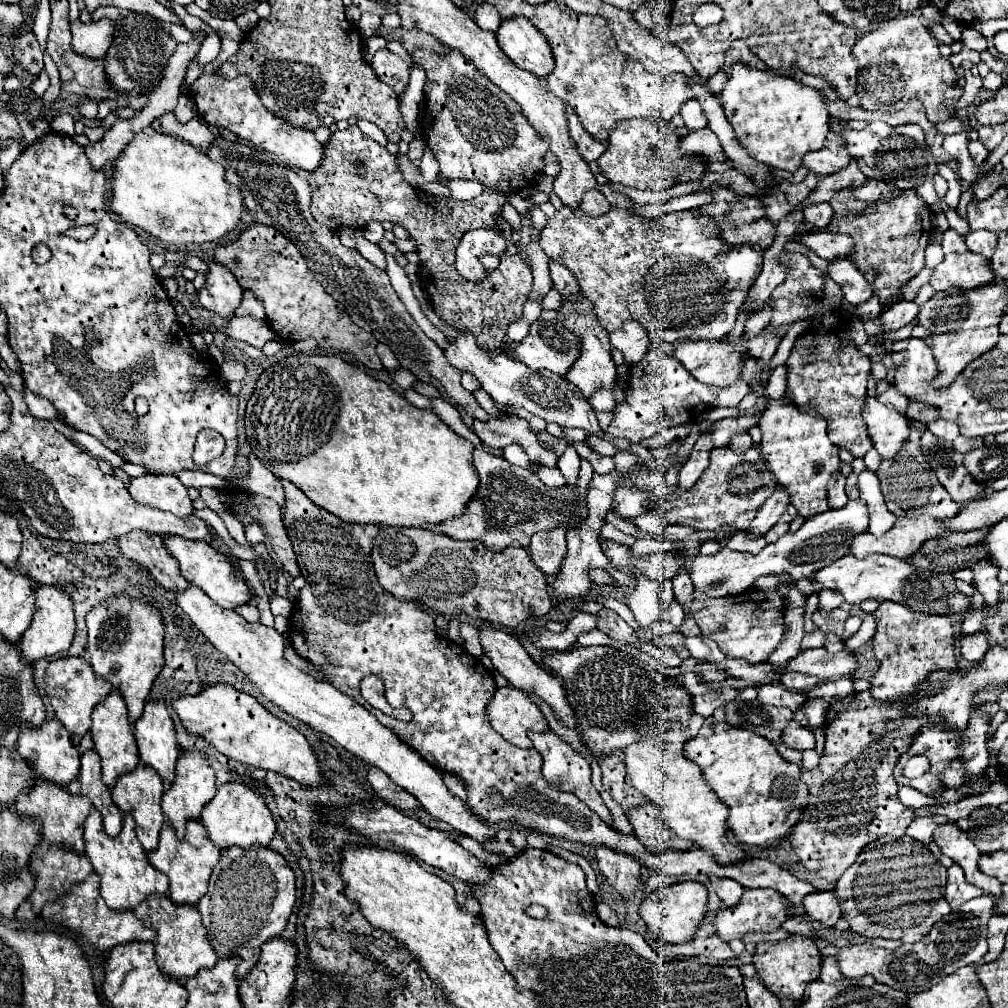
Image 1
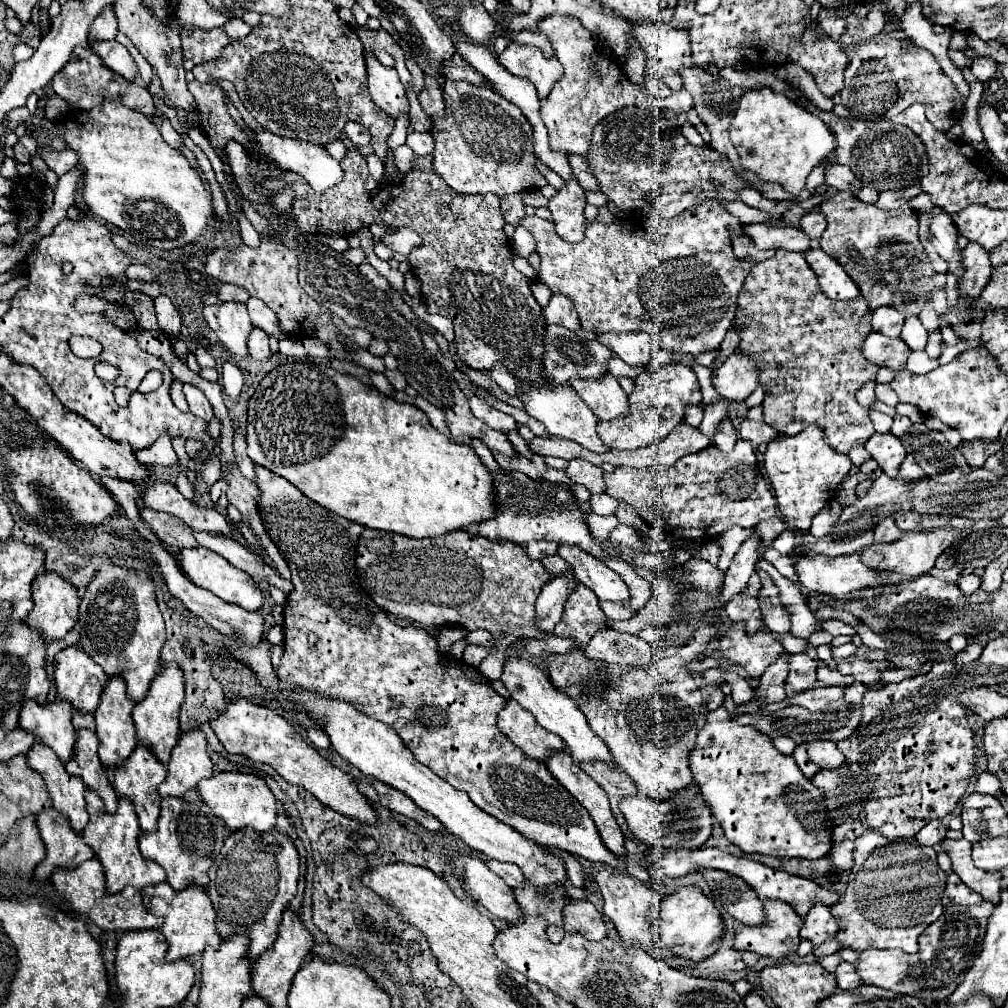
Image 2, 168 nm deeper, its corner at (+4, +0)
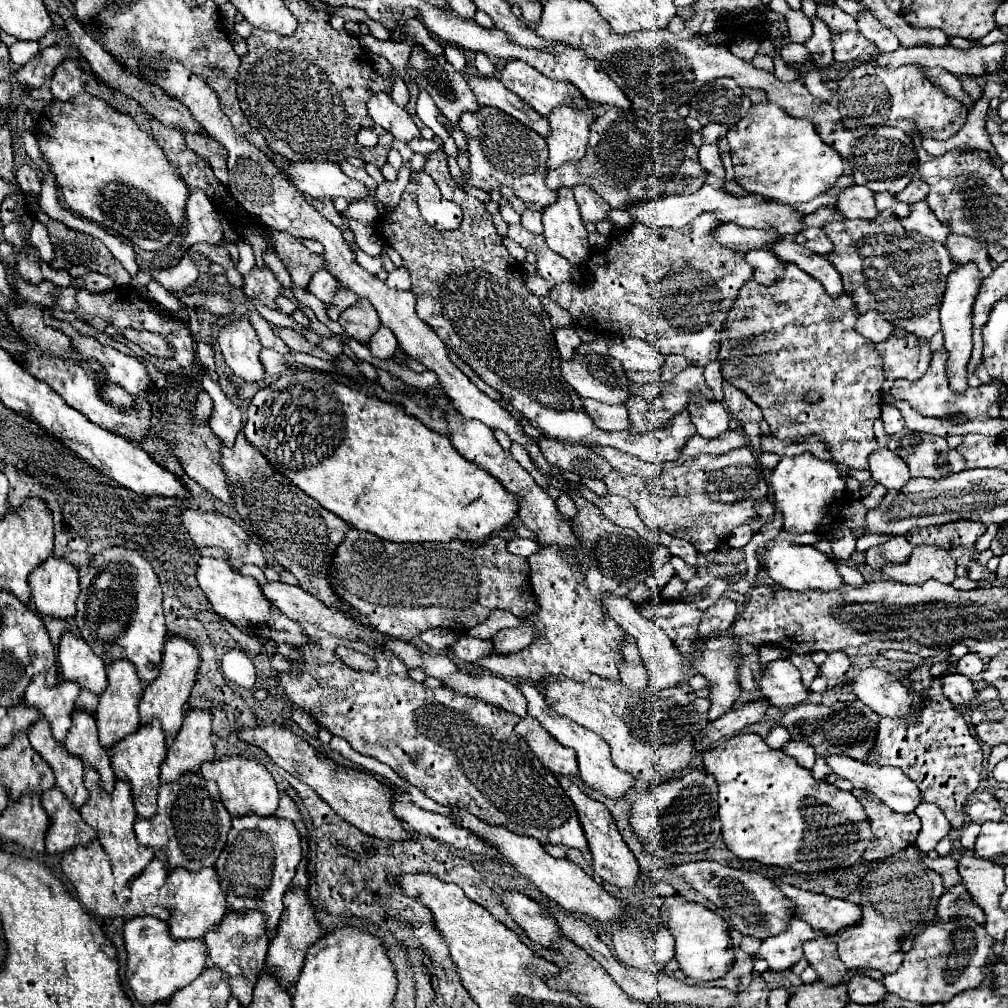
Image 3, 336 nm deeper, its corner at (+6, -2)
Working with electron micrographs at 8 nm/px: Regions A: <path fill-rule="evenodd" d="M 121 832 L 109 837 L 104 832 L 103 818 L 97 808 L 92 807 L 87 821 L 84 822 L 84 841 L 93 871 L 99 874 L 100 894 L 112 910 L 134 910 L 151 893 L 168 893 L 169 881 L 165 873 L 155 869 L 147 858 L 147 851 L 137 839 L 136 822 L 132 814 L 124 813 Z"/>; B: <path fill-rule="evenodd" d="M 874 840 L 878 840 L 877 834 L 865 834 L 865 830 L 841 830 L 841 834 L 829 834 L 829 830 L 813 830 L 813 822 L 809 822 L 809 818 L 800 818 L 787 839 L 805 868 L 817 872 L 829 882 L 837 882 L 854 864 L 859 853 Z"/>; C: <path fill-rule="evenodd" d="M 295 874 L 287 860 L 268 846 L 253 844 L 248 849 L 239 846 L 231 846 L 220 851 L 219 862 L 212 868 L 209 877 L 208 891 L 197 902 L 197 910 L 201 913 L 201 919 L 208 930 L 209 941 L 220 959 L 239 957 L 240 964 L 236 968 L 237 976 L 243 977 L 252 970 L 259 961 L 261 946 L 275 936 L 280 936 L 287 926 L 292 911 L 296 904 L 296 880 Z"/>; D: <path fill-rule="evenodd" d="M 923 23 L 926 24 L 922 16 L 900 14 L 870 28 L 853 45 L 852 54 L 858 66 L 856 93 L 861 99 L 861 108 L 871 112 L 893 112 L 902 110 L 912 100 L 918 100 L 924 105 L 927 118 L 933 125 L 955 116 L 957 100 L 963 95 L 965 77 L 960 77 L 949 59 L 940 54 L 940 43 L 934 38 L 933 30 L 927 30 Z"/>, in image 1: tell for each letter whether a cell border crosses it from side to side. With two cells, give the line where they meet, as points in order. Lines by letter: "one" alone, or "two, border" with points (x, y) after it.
A: one
B: one
C: one
D: one

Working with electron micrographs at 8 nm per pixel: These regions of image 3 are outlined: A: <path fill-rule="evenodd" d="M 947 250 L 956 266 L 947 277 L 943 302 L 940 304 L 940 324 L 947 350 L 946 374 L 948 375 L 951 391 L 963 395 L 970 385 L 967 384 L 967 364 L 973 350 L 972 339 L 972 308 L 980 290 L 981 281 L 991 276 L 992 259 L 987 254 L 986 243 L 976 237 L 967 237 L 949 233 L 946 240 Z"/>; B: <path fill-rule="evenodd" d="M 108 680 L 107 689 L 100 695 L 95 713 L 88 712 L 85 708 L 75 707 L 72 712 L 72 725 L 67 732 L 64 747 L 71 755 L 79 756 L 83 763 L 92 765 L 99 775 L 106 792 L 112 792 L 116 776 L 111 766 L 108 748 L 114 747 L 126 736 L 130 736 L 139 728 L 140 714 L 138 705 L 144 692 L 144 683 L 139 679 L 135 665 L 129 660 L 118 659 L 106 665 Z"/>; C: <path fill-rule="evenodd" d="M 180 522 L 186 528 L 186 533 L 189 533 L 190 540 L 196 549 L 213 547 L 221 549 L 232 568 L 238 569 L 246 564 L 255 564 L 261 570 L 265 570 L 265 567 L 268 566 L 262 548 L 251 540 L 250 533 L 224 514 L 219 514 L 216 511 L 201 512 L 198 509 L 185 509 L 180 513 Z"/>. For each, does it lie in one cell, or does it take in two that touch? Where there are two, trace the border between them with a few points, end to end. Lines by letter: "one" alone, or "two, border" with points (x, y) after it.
A: two, border (956, 265), (972, 262), (982, 278)
B: two, border (93, 714), (98, 740), (107, 749)
C: one

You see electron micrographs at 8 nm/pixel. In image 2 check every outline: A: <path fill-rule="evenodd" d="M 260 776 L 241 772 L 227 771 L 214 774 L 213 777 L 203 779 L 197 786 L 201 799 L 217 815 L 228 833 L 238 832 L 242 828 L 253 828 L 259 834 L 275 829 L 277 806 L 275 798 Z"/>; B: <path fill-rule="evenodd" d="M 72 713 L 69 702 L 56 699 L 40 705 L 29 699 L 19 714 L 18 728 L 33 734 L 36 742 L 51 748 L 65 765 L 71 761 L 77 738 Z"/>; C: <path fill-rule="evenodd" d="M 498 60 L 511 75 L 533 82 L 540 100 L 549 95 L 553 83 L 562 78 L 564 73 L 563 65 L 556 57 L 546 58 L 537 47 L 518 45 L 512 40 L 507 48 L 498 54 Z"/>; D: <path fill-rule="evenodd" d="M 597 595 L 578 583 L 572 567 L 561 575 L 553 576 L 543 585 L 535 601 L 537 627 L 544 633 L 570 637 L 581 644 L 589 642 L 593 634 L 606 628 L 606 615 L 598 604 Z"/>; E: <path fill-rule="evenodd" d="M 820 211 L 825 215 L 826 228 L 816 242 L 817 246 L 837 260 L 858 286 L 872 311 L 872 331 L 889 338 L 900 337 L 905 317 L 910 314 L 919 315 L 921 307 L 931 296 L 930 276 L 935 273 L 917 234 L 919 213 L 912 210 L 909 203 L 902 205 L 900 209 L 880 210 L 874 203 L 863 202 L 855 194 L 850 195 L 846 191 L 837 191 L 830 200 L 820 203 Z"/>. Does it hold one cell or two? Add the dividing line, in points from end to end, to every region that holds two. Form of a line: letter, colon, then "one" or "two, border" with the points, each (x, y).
A: one
B: one
C: one
D: two, border (577, 582), (564, 602), (560, 619), (552, 629), (552, 633)
E: two, border (871, 310), (880, 305), (888, 304), (892, 305), (904, 317)

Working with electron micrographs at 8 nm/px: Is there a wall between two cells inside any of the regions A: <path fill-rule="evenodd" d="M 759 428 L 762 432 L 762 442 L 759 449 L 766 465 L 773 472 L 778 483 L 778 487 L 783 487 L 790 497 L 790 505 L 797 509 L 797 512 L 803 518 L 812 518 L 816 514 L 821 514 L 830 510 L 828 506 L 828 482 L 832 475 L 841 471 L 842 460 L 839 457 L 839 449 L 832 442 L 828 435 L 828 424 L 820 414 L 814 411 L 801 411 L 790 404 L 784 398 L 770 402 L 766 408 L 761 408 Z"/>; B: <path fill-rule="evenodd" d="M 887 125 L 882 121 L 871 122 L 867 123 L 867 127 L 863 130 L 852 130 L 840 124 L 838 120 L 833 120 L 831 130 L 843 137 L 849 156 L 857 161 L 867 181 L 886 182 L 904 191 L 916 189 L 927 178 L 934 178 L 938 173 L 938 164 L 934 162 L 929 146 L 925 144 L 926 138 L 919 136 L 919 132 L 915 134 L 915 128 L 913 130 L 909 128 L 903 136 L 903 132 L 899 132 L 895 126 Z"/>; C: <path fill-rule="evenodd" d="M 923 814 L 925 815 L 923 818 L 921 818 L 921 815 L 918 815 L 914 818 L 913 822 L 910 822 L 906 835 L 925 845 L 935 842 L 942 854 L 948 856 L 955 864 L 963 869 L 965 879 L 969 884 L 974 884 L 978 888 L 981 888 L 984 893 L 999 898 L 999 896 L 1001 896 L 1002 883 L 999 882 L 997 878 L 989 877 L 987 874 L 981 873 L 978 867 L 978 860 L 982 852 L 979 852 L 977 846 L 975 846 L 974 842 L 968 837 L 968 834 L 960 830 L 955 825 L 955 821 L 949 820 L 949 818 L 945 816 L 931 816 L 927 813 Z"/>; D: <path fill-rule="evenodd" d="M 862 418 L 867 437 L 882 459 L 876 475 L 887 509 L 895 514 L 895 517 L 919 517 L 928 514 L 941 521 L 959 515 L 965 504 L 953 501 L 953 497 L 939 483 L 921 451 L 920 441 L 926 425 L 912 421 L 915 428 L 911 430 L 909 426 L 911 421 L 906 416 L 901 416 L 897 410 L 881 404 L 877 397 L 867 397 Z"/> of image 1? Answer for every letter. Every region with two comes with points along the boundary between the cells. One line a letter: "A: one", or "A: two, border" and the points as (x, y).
A: one
B: one
C: two, border (954, 825), (947, 822), (941, 824), (933, 833), (934, 841)
D: two, border (910, 429), (902, 448), (891, 459), (882, 461)

